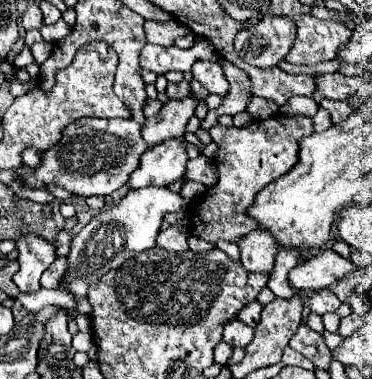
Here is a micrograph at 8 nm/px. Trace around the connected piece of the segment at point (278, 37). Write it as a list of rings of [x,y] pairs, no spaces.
[[[265,16],[255,26],[237,34],[239,56],[257,68],[277,66],[285,60],[295,40],[295,22],[285,16]]]

